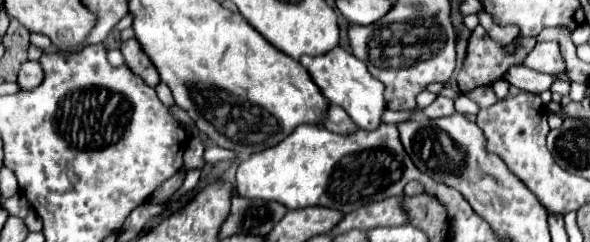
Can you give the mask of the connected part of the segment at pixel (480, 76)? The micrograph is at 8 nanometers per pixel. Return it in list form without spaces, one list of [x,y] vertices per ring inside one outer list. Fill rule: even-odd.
[[[478,26],[470,36],[468,56],[462,72],[458,74],[460,90],[470,92],[478,86],[490,86],[496,78],[502,78],[510,66],[522,64],[534,44],[536,38],[520,38],[516,50],[508,54],[502,44],[492,40],[486,30]]]

